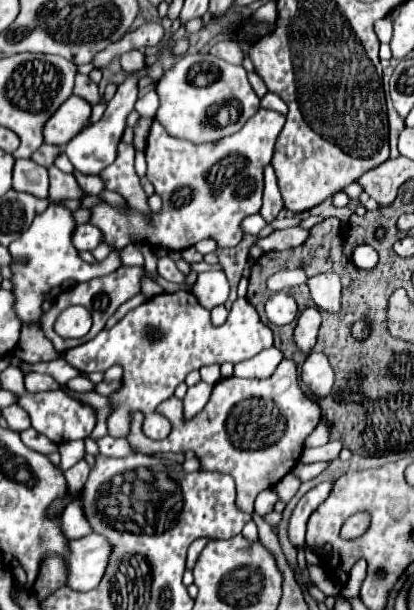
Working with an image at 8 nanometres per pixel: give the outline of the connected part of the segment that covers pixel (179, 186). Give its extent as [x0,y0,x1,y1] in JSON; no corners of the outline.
[91,108,283,250]

